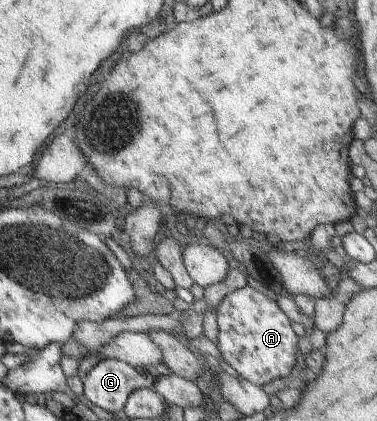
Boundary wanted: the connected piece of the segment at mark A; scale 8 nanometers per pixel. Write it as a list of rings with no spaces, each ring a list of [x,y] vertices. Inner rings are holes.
[[[250,286],[228,294],[217,308],[218,341],[221,357],[239,377],[262,386],[274,379],[288,377],[298,351],[298,339],[288,317],[264,293]]]

